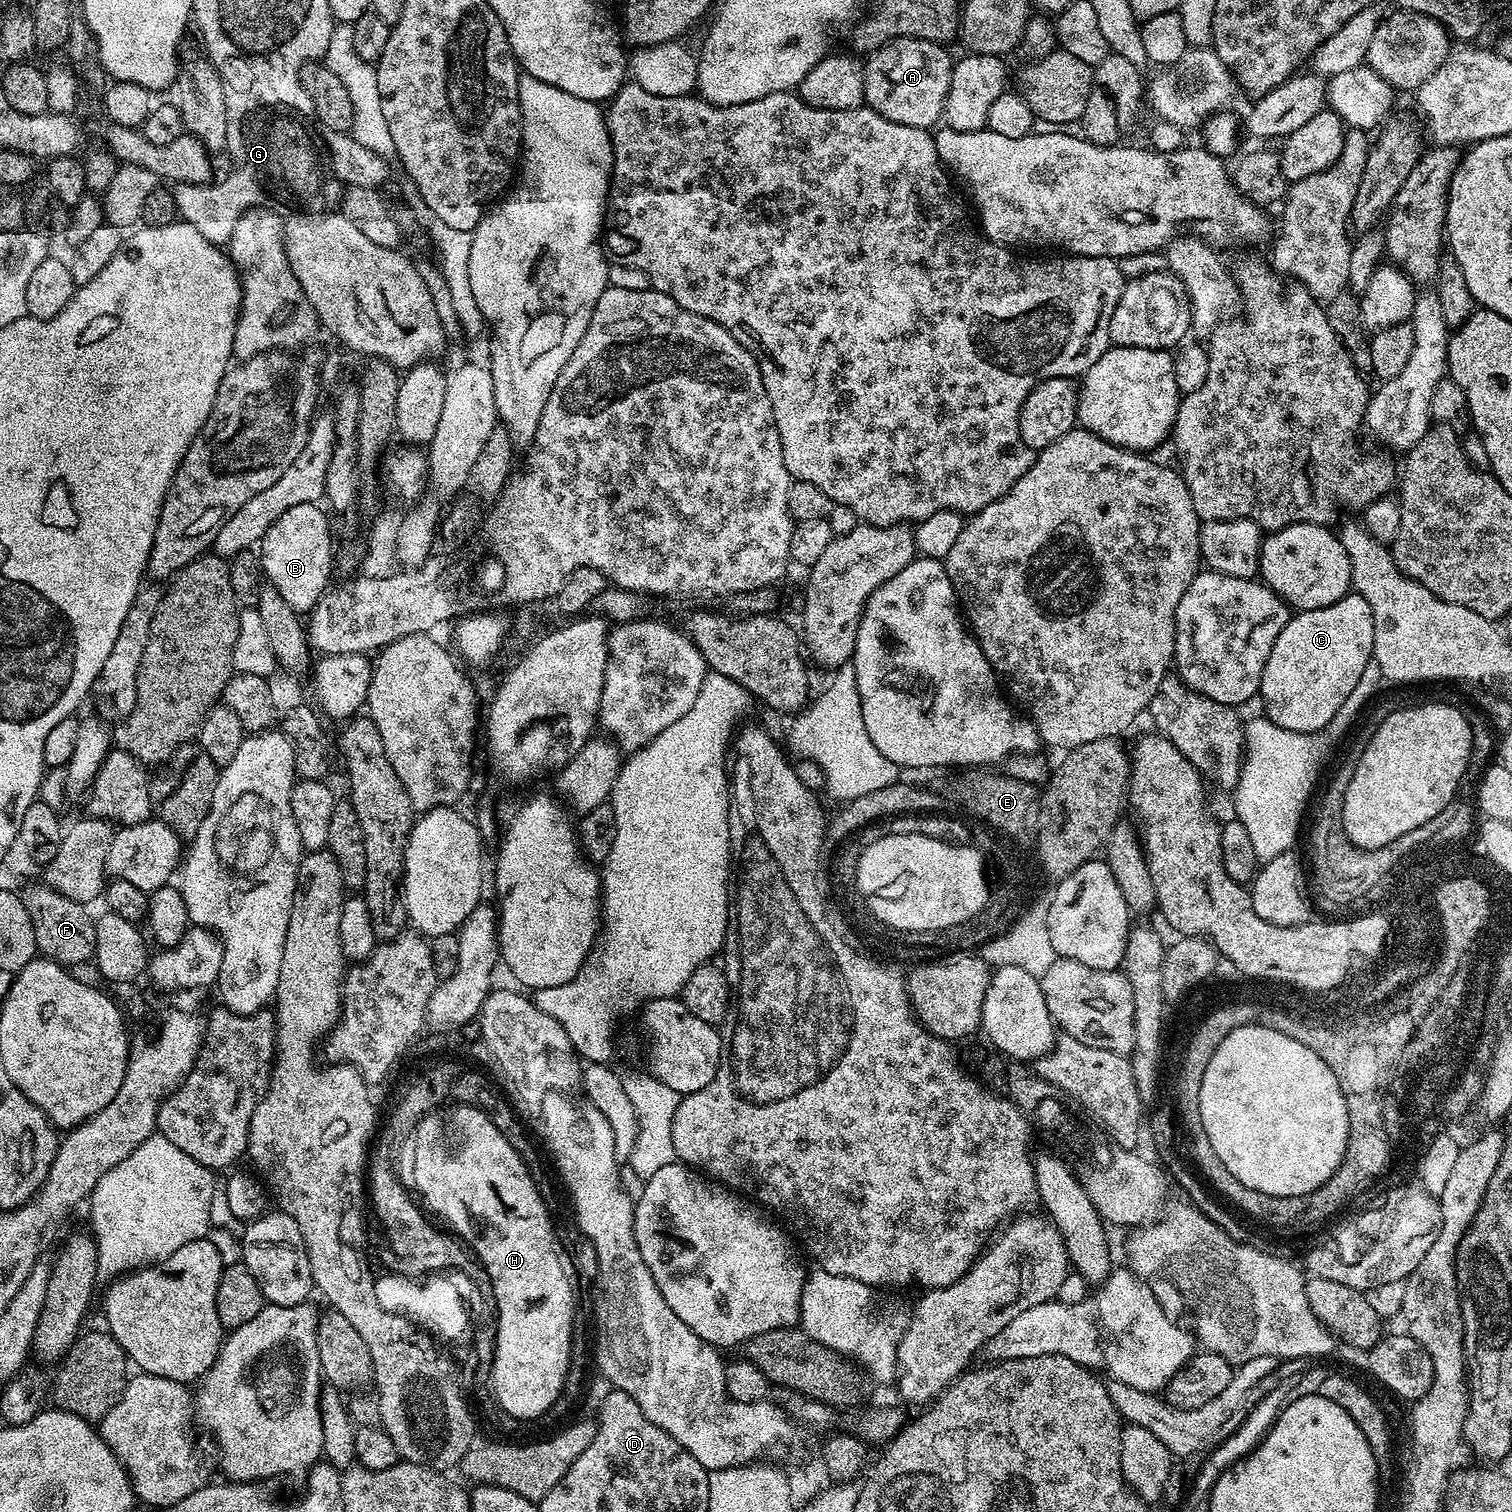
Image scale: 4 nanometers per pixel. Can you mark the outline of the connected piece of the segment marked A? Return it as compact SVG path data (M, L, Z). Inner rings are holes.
M913 36L888 40L869 53L863 63L865 105L898 125L929 129L932 124L938 124L943 115L954 63L948 50L933 40Z

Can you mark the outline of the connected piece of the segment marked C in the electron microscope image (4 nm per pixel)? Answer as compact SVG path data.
M1349 594L1318 610L1297 611L1282 634L1278 634L1278 642L1274 642L1274 650L1270 650L1270 658L1266 658L1266 666L1262 670L1258 691L1264 699L1263 715L1283 730L1323 733L1357 685L1362 670L1366 670L1367 664L1373 661L1373 646L1374 614L1370 614L1370 602L1366 602L1366 598Z

